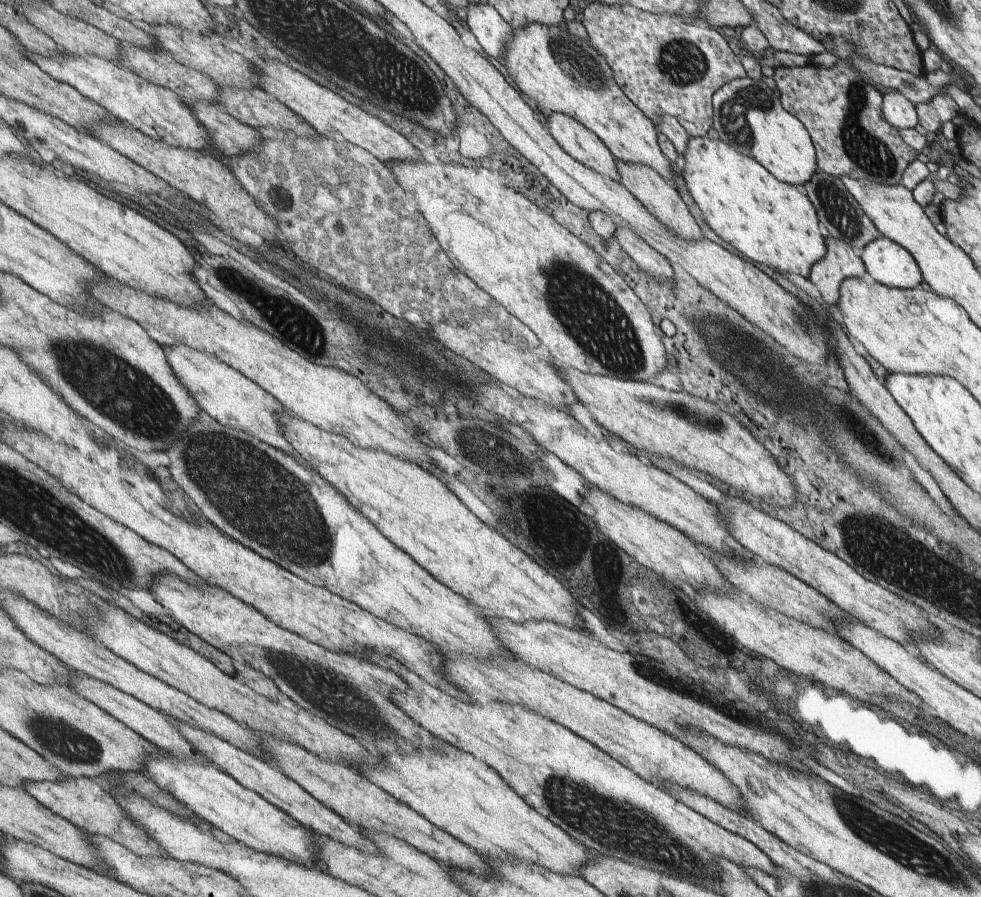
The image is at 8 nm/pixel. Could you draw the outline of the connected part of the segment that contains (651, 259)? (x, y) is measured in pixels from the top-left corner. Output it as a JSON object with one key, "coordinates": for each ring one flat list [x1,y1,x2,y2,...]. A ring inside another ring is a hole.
{"coordinates":[[616,226,614,238,630,258,642,270,653,276,653,279,672,280,671,262,654,247,651,247,641,236,638,236,629,226]]}

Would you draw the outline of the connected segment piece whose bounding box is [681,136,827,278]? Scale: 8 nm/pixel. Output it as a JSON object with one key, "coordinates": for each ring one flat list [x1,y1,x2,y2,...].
{"coordinates":[[691,137,683,154,684,166,681,175,690,196,702,210,703,219,724,242,732,244,742,256,752,262,778,268,782,272,809,276,811,266,826,252,826,233,818,220,812,201,800,187,776,178,754,157,747,155,722,139]]}

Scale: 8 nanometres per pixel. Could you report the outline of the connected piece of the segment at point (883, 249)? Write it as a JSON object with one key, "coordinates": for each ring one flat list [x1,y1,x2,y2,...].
{"coordinates":[[882,234,858,254,865,264,868,279,874,282,899,289,916,289,923,281,914,257]]}

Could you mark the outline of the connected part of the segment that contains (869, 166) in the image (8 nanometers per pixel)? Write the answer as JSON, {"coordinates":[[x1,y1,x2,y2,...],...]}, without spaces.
{"coordinates":[[838,59,832,67,824,67,810,62,802,68,778,67,774,71,774,80,780,91,783,107,799,117,800,122,808,129,814,148,817,152,818,166,829,175,848,175,881,185,900,185,903,172,917,156,917,150,902,140,899,129,892,126,882,116,884,91,874,86,867,78,850,64]]}

